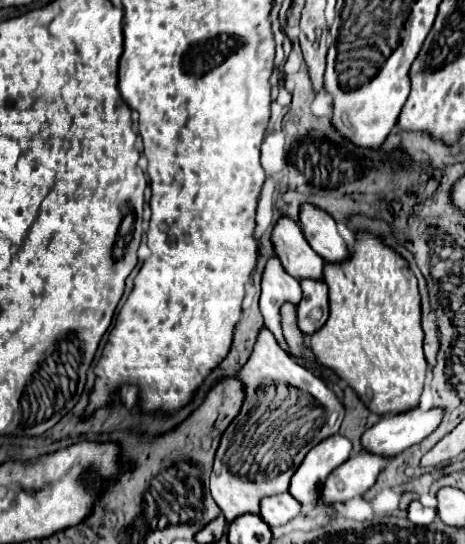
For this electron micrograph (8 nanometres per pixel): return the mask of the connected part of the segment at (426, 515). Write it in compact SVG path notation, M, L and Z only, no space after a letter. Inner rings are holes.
M412 501L410 507L408 507L408 519L414 523L414 525L430 525L434 519L436 519L436 509L430 509L430 507L422 507L420 501Z

